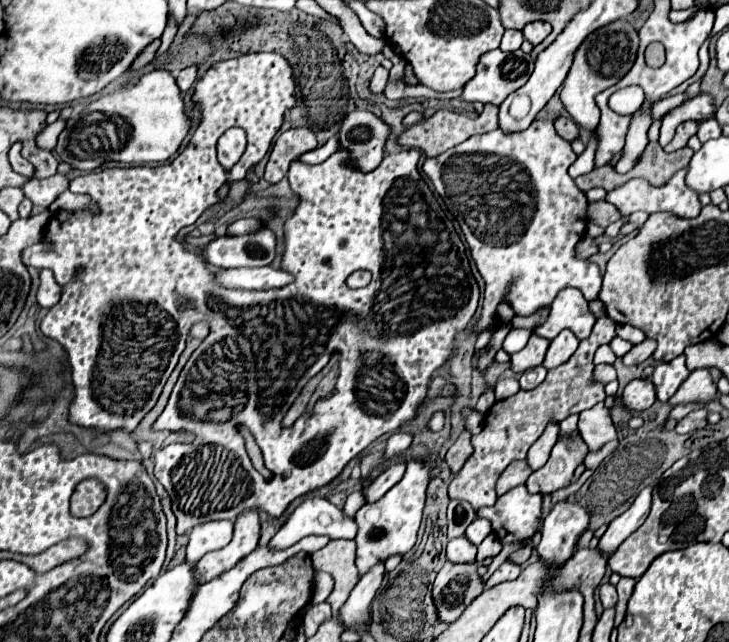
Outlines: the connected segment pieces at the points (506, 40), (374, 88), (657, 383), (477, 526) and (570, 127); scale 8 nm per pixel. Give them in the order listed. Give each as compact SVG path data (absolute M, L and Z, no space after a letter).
M507 29L503 39L501 39L501 45L499 49L501 51L517 51L523 43L523 33L521 31L513 31L513 29Z
M377 67L371 81L369 81L369 91L375 93L375 95L383 93L385 87L387 87L387 81L389 81L389 71L383 69L383 67Z
M685 355L669 363L659 363L651 375L651 383L655 387L657 399L667 401L677 391L677 387L685 381L687 375L689 375L689 369L685 367Z
M475 519L469 527L467 527L467 533L465 537L473 543L473 545L479 545L489 533L491 533L491 523L487 519Z
M559 117L559 119L555 119L555 129L557 129L557 133L565 139L565 141L575 141L575 139L579 139L579 127L571 121L571 119L565 119L565 117Z

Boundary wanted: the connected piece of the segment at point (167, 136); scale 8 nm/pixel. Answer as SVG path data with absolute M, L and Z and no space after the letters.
M151 71L137 85L123 87L111 95L91 101L79 115L67 119L55 153L79 171L93 171L103 163L119 161L131 165L167 161L181 145L191 121L185 117L183 99L169 71Z

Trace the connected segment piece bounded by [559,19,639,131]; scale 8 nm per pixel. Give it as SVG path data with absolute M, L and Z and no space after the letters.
M619 19L605 25L605 27L599 27L579 45L579 49L573 55L569 75L563 81L563 87L559 93L565 111L573 117L573 121L577 125L581 125L589 131L595 131L597 121L599 121L599 109L595 103L595 95L605 91L607 87L615 85L623 75L627 75L627 71L635 63L637 47L639 47L637 31L633 29L631 23L619 21Z

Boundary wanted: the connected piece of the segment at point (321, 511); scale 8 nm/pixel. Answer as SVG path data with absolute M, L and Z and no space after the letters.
M305 497L305 501L287 517L283 527L271 539L271 547L285 549L307 535L327 535L331 539L355 539L357 523L323 497Z

